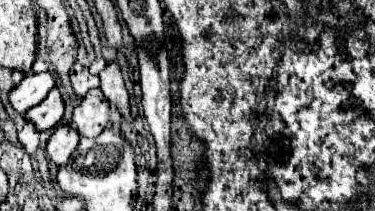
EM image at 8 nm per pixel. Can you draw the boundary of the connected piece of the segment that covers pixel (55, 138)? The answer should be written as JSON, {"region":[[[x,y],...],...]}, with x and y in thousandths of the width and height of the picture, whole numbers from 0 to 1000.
{"region":[[[152,592],[152,611],[141,621],[136,659],[125,668],[120,725],[125,754],[141,763],[147,782],[168,782],[184,763],[189,725],[205,706],[211,678],[211,630],[200,602],[189,592]]]}

